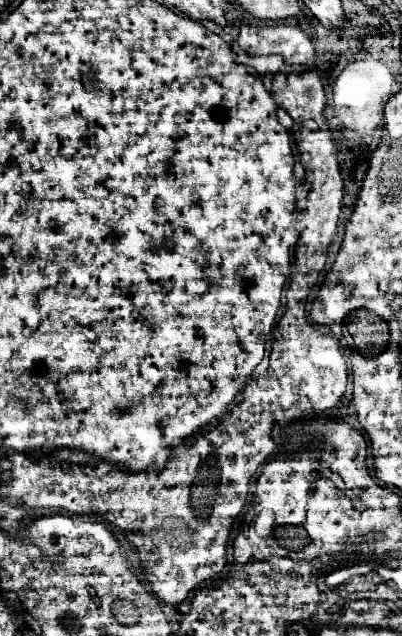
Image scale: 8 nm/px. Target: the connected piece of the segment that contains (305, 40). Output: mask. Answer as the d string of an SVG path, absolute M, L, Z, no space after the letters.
M243 20L237 42L247 55L279 55L287 65L315 61L313 41L295 23L259 29Z

